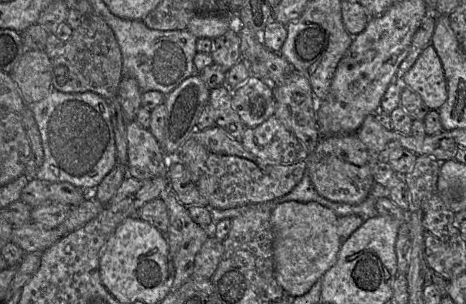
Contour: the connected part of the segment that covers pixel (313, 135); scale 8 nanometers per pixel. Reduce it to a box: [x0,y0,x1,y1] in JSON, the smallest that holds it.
[273,71,321,154]

